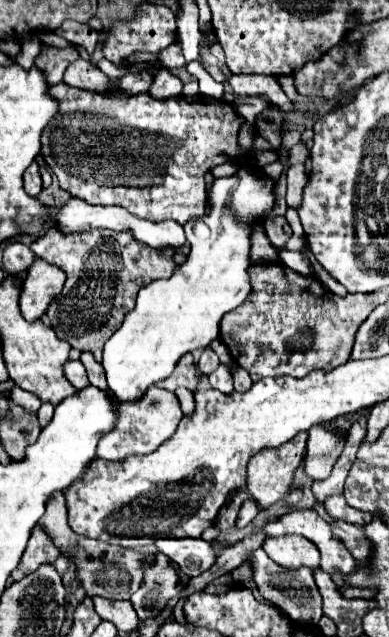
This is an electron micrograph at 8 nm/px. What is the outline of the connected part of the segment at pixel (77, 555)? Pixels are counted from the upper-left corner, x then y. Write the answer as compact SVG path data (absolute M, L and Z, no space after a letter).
M56 492L52 496L52 500L46 506L46 514L40 518L40 526L44 526L44 530L52 536L52 540L56 542L56 546L60 548L60 552L68 552L68 556L76 562L78 570L80 570L80 578L82 578L82 586L86 590L86 596L104 596L104 598L112 598L112 600L128 600L132 592L138 590L140 582L142 582L142 568L140 562L142 560L150 560L152 554L156 554L156 546L142 546L138 550L130 550L130 548L122 548L122 546L110 546L110 544L102 544L96 540L88 540L88 538L78 538L70 526L64 526L64 522L68 522L68 510L66 510L66 498L62 492Z

